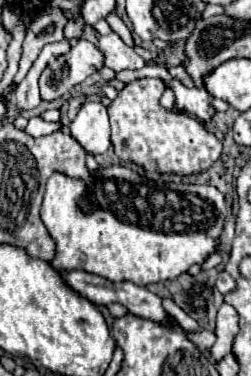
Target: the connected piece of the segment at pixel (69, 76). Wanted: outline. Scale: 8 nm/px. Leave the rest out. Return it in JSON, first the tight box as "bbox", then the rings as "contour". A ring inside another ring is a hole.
{"bbox":[40,40,104,100],"contour":[[[76,40],[68,54],[56,58],[40,76],[40,94],[44,100],[56,100],[76,84],[104,66],[104,54],[88,40]]]}

